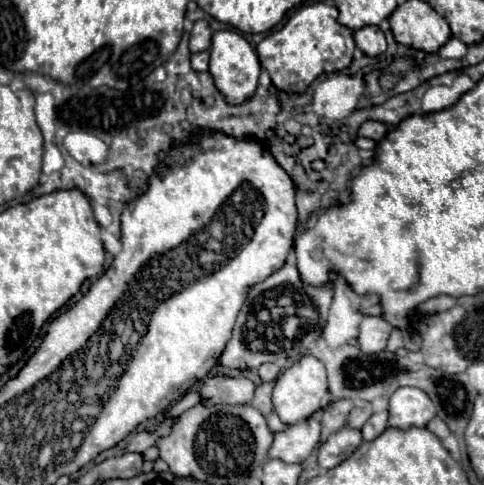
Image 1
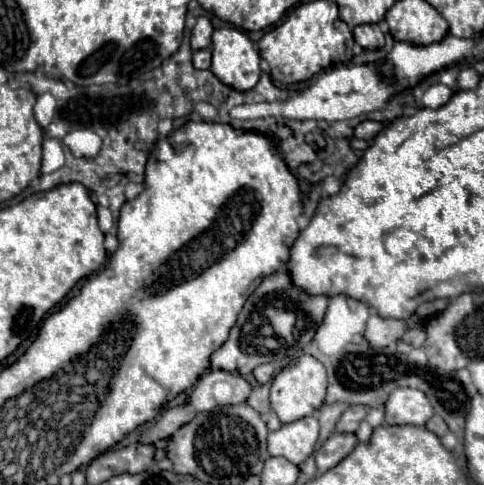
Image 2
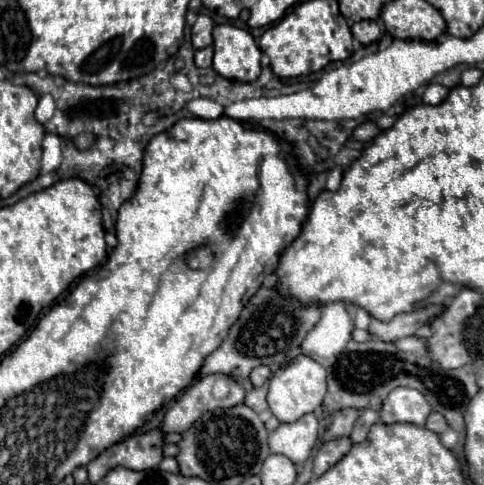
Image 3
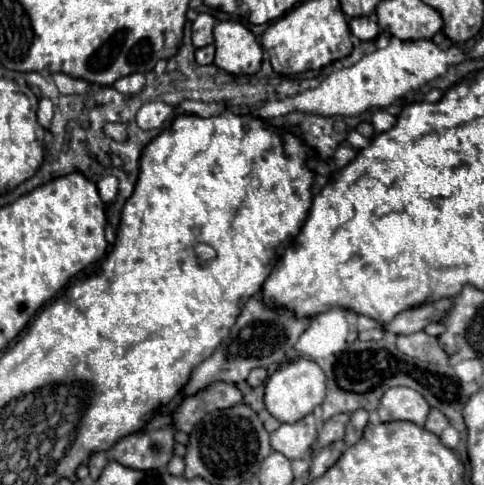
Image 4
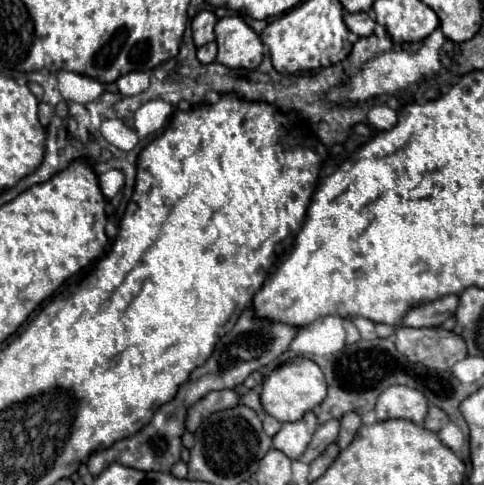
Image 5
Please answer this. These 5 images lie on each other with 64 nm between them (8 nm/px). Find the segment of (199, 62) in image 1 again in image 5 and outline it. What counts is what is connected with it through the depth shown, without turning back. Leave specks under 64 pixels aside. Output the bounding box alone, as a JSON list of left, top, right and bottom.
[198,42,216,64]

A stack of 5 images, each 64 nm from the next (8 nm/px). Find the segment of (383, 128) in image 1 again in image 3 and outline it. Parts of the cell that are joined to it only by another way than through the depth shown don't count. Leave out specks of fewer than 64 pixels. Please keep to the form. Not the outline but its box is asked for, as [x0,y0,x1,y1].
[354,122,380,142]

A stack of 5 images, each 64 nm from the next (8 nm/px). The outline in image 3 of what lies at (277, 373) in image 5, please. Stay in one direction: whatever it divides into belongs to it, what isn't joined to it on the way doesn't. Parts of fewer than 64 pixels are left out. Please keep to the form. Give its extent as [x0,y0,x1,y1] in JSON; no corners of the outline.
[268,356,326,422]

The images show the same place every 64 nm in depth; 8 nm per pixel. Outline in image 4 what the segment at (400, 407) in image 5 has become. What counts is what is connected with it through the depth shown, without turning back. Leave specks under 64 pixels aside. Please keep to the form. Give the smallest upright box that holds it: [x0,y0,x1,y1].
[380,388,428,426]

